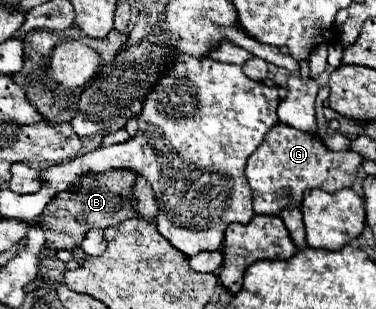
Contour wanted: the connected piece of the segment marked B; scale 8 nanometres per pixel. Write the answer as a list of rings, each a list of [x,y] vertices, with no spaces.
[[[108,170],[108,172],[88,172],[82,174],[74,186],[74,190],[62,192],[62,198],[52,198],[44,208],[40,220],[42,230],[46,232],[46,254],[56,256],[60,250],[76,250],[84,240],[84,234],[90,228],[108,228],[118,224],[120,220],[136,218],[132,212],[132,184],[134,172],[130,170]]]

